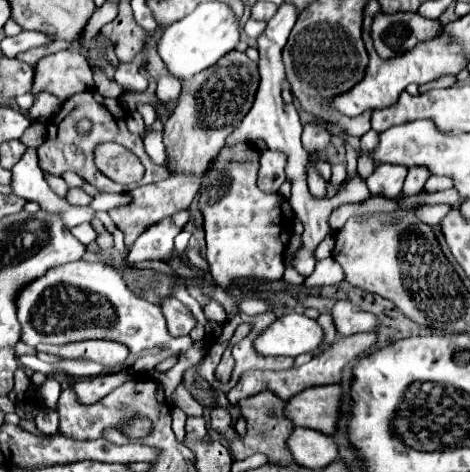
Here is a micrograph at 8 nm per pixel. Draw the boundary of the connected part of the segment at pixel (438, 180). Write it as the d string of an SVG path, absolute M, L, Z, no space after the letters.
M432 175L432 179L426 181L424 185L424 191L432 193L432 191L442 191L442 189L450 189L452 187L452 179L442 179L442 177L436 177Z

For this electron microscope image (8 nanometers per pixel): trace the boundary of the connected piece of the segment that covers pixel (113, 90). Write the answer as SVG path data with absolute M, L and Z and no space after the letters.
M99 67L93 69L94 87L103 97L117 99L122 93L122 87Z

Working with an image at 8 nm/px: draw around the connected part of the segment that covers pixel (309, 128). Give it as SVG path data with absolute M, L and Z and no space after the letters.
M304 125L304 133L302 133L302 145L304 149L312 155L312 153L322 153L330 143L330 133L322 127L322 125Z

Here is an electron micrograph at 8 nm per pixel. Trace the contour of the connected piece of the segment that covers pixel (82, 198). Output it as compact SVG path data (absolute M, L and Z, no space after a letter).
M68 189L68 193L66 193L66 201L68 203L72 203L72 205L88 205L90 203L90 195L86 195L82 189Z

